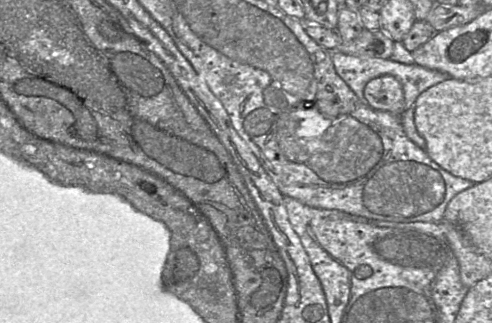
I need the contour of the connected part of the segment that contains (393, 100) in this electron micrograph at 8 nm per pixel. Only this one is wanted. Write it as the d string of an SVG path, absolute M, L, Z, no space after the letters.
M384 75L369 81L364 88L366 104L371 108L401 115L405 109L401 83L391 75Z

